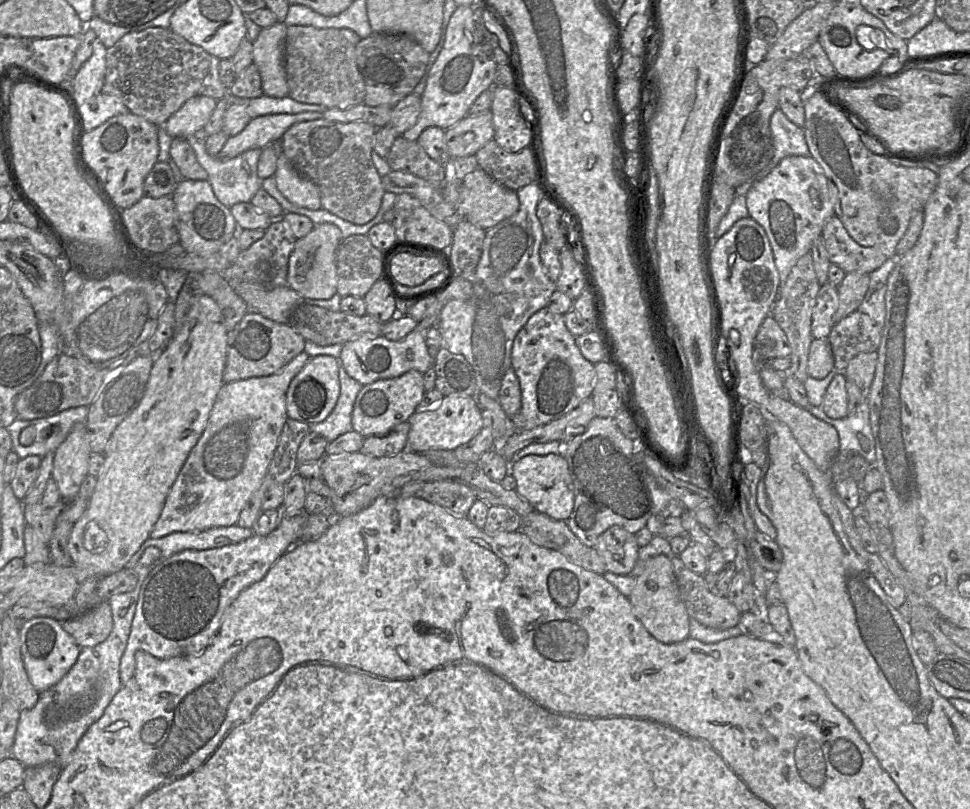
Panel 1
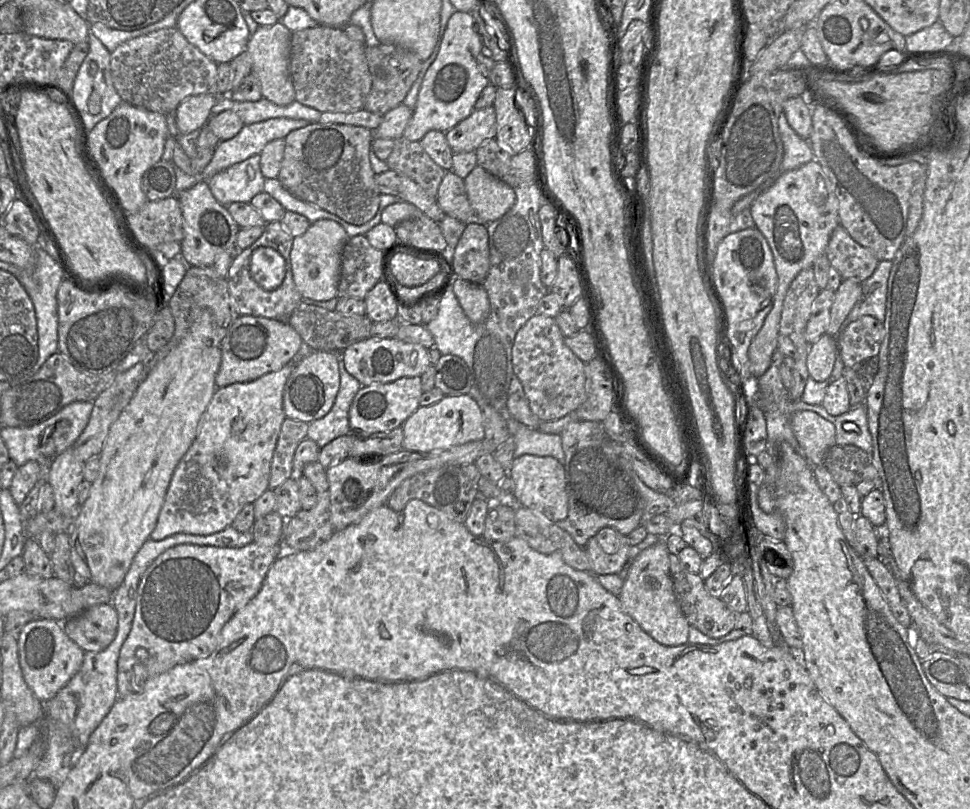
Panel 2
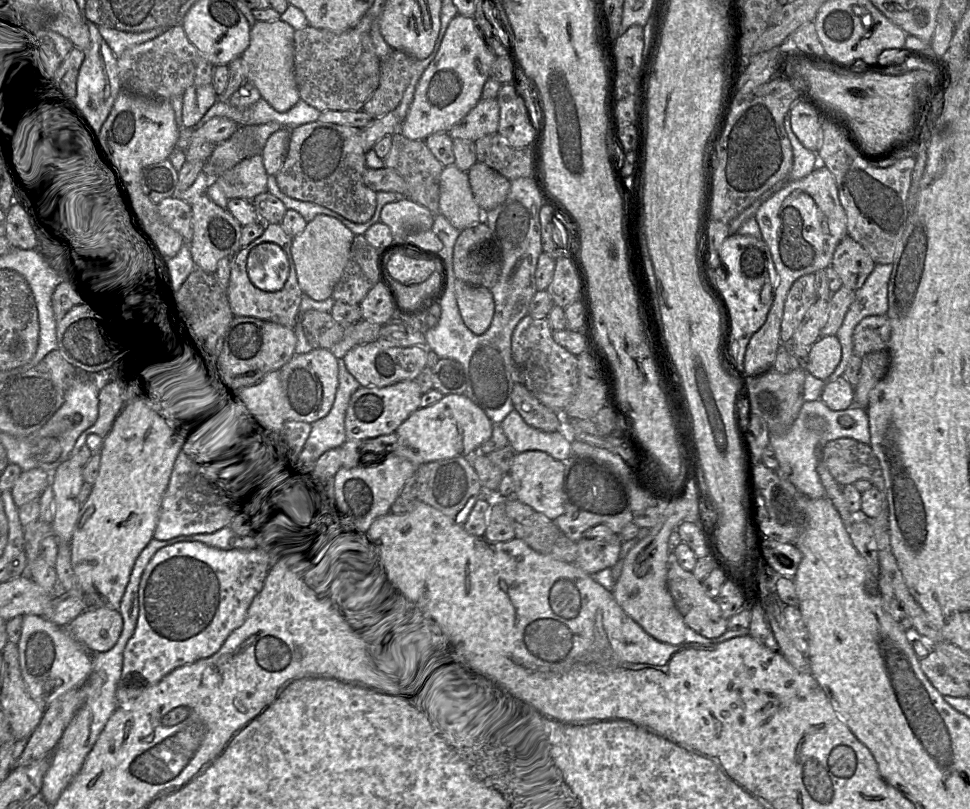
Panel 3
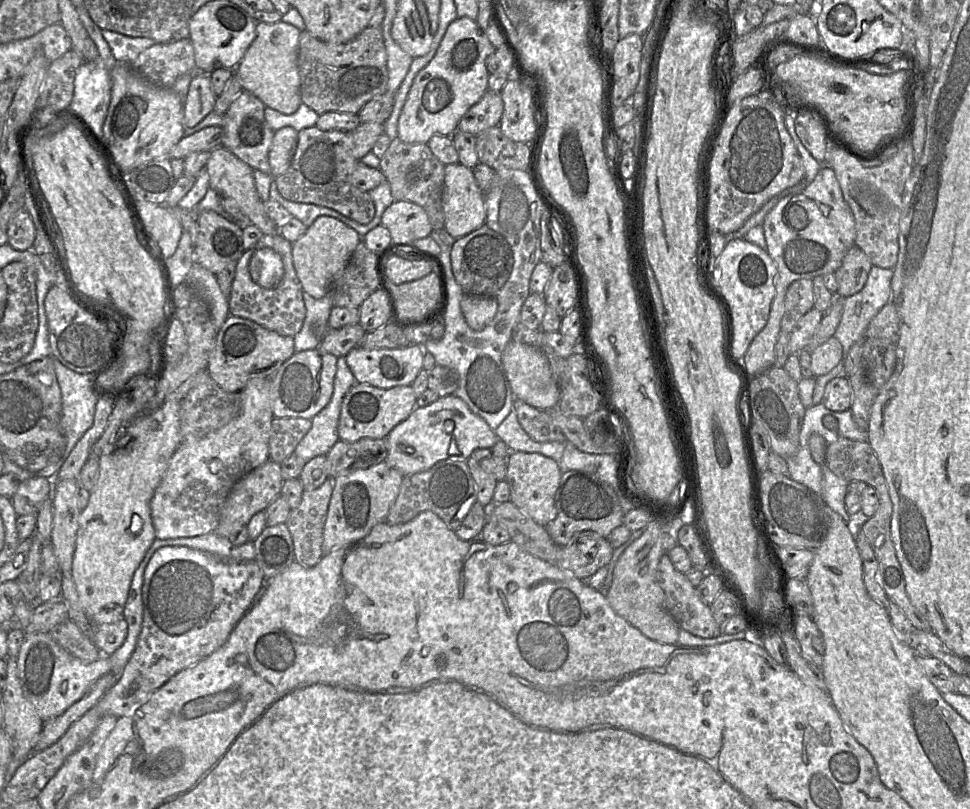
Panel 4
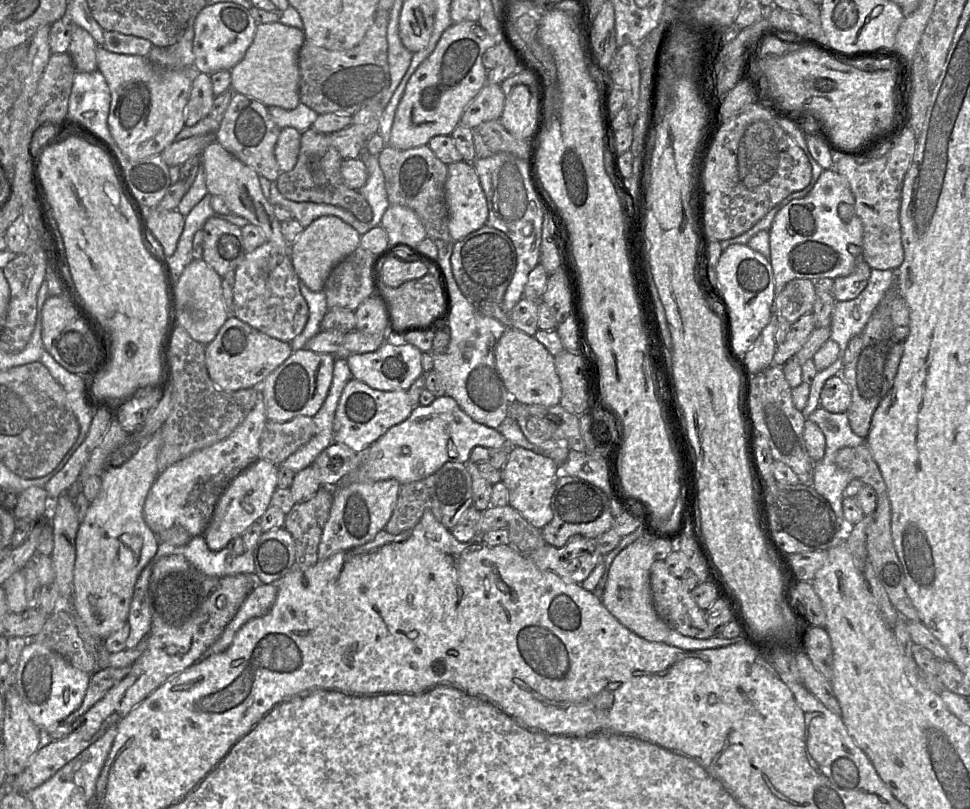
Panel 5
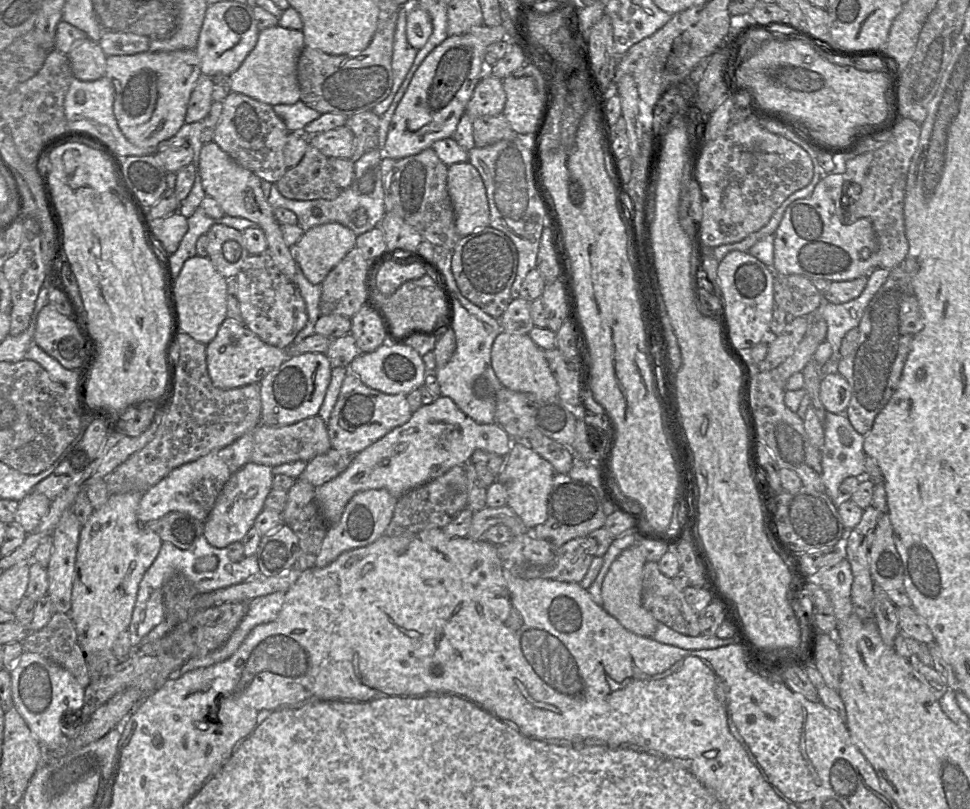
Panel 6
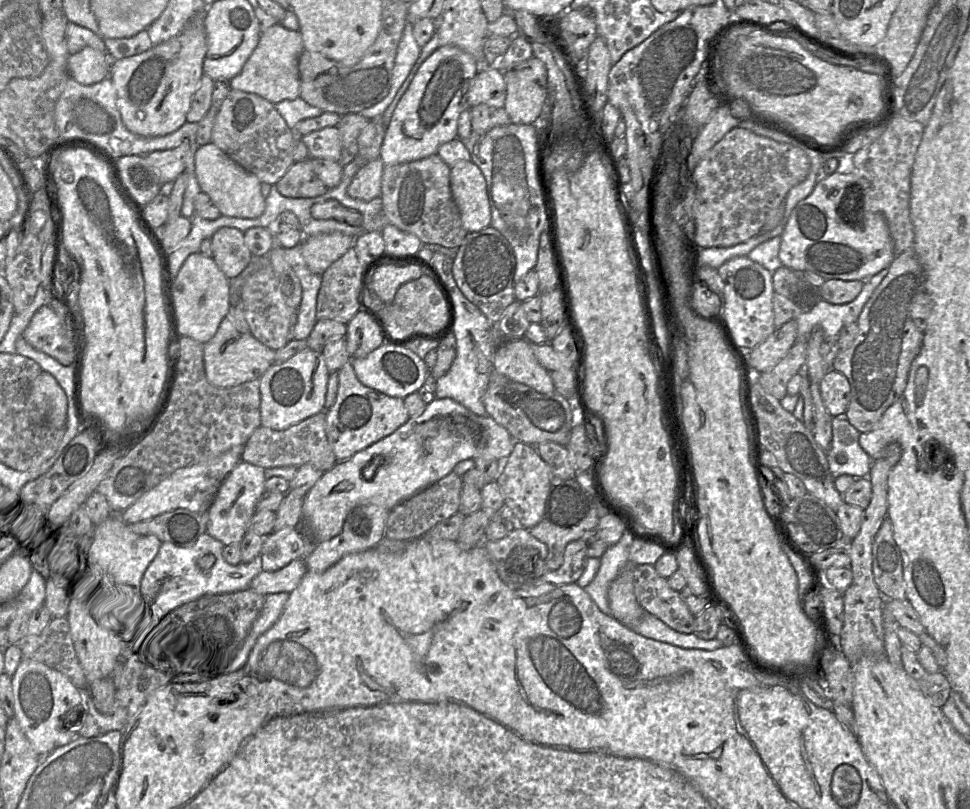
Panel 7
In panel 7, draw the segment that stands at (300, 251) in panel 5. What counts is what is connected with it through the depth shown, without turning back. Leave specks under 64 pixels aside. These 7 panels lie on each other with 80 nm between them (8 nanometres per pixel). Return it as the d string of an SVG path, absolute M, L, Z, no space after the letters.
M341 232L304 237L301 253L310 271L323 275L332 263L354 246L354 241L354 237Z

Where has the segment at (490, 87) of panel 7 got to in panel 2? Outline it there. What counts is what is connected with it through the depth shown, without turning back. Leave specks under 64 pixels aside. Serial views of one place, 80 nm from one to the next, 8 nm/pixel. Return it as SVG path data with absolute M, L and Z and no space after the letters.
M493 106L473 112L456 126L445 132L453 153L471 152L486 139L496 136L496 113Z

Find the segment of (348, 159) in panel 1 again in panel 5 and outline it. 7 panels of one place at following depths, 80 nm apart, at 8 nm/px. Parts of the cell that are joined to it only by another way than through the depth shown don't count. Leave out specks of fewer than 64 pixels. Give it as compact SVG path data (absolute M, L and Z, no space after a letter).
M309 128L301 133L301 146L296 165L292 170L280 173L276 180L277 188L288 200L334 205L348 210L358 221L369 223L373 218L372 208L358 190L344 184L341 176L342 161L340 153L330 143L329 134Z

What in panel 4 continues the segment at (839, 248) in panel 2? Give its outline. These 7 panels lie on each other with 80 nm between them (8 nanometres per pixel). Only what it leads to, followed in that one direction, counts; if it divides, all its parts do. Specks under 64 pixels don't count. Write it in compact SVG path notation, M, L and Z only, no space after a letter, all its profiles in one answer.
M857 245L850 247L840 267L834 272L838 289L837 293L833 294L846 298L859 292L864 287L872 266L861 248Z

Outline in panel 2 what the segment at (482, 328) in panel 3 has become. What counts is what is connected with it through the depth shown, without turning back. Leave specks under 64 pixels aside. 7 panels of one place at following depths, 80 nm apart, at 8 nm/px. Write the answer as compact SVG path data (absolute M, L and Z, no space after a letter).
M455 277L452 287L468 319L474 324L484 322L490 313L490 303L488 294L482 285Z

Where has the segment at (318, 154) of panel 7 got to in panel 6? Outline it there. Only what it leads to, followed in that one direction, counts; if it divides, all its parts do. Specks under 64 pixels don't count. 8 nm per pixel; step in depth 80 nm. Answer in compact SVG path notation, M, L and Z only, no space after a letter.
M347 126L307 136L309 144L326 157L350 159L354 153L354 135Z

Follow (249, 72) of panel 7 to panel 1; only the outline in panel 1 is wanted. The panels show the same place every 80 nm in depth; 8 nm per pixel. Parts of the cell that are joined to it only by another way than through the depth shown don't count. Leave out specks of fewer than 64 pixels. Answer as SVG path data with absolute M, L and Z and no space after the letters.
M276 22L262 28L253 45L253 63L257 66L264 95L275 98L288 96L285 70L285 39L287 25Z

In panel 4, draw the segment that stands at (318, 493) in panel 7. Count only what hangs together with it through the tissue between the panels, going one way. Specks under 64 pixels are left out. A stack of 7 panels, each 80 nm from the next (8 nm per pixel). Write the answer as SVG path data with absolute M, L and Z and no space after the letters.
M452 394L439 397L427 406L415 407L409 417L396 425L386 438L388 454L385 461L407 476L426 471L443 460L467 460L476 449L492 447L498 440L487 422L473 413L461 398Z

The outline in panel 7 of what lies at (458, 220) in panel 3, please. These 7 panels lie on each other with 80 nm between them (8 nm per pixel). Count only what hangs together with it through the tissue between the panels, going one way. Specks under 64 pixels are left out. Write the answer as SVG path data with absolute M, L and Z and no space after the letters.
M468 160L451 166L450 188L462 226L468 233L490 226L491 209L486 180L477 165Z

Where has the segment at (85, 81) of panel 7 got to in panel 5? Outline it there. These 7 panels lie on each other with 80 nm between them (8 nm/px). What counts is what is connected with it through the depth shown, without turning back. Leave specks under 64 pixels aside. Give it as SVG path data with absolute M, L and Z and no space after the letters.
M70 23L71 42L68 53L76 72L94 72L98 69L96 61L97 43L83 28Z

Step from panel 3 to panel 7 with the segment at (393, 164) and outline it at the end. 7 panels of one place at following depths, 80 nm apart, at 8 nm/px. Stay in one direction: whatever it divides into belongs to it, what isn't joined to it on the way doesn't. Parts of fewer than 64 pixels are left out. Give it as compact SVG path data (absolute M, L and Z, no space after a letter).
M438 154L412 162L385 165L381 197L388 222L404 232L414 234L423 245L458 248L468 232L462 226L451 193L450 168Z

